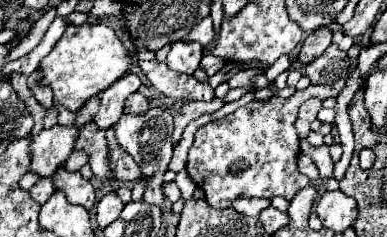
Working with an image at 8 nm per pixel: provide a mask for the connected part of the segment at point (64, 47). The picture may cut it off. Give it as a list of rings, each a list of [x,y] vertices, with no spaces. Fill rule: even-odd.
[[[82,24],[68,26],[62,38],[54,44],[52,52],[40,60],[36,72],[42,74],[38,80],[42,86],[54,90],[54,102],[76,112],[88,98],[100,94],[118,78],[130,70],[130,58],[116,32],[106,24]]]

